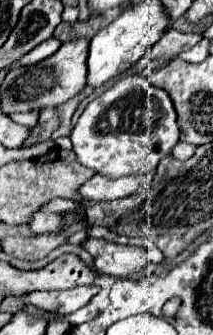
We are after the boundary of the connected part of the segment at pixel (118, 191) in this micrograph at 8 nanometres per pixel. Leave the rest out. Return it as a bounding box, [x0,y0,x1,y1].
[78,175,152,201]

